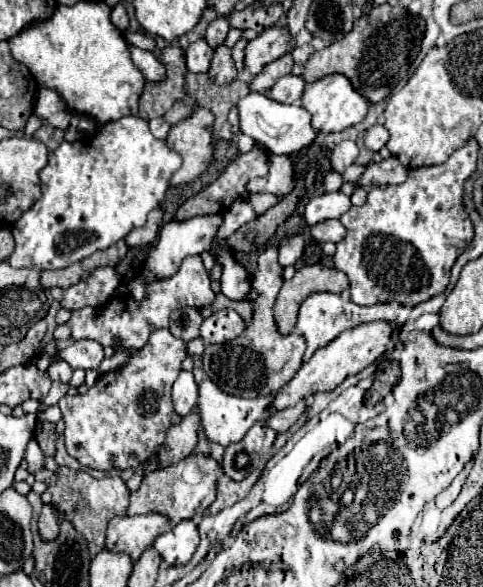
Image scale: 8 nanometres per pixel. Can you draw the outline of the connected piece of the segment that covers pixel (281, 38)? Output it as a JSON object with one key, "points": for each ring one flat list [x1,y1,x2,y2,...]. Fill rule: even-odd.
{"points":[[273,25,249,41,245,51,245,67,257,75,267,63,279,59,295,47,295,41,285,25]]}

